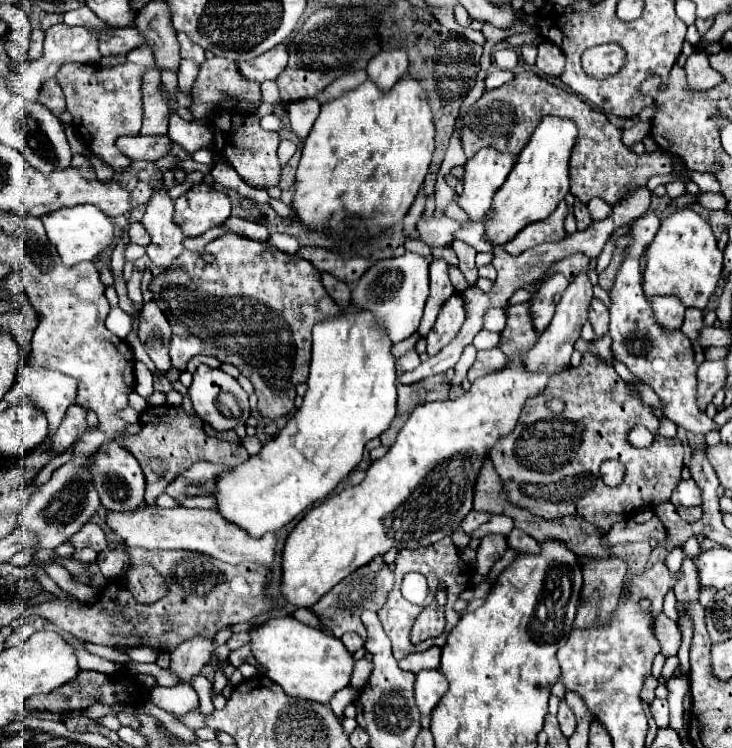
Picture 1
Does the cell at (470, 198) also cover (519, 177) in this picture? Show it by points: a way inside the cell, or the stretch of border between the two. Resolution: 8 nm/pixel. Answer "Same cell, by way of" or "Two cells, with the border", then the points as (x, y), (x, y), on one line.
Two cells, with the border (491, 211), (493, 197), (497, 194), (499, 187), (508, 179), (509, 173), (511, 173), (517, 162), (517, 156)

